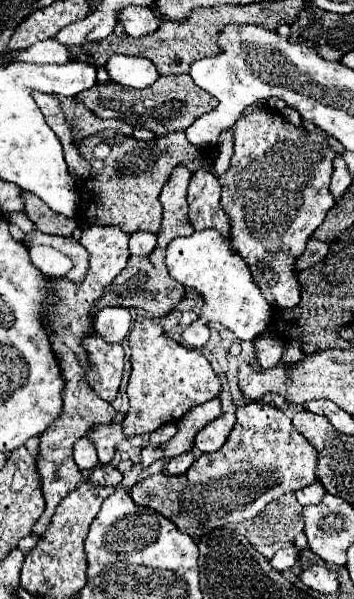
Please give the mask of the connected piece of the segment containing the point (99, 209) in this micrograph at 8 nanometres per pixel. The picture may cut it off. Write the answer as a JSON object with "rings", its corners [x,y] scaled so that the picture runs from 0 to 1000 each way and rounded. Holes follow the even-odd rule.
{"rings":[[[517,219],[438,229],[421,239],[353,225],[251,225],[212,235],[206,242],[218,245],[223,259],[257,272],[257,292],[229,306],[229,362],[178,362],[138,349],[133,339],[121,339],[105,326],[76,319],[59,322],[71,356],[121,389],[201,396],[218,382],[234,382],[240,376],[331,376],[364,392],[381,386],[444,389],[460,356],[449,319],[483,292],[489,279],[517,272],[540,289],[551,289],[579,269],[579,252],[545,245]],[[274,239],[302,239],[314,245],[314,255],[291,269],[263,265],[257,252]]]}

